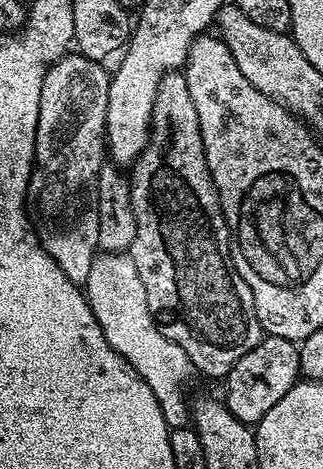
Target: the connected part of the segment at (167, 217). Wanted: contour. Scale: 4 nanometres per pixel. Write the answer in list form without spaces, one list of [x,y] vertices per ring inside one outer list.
[[[181,71],[166,72],[160,82],[156,102],[152,106],[150,140],[146,144],[145,150],[134,161],[132,171],[129,173],[128,179],[132,210],[136,214],[136,238],[130,244],[128,254],[136,262],[136,270],[140,270],[140,282],[144,282],[144,294],[148,294],[148,310],[158,321],[158,327],[162,329],[162,332],[172,342],[176,342],[180,346],[180,350],[184,350],[184,354],[188,354],[188,358],[199,373],[225,378],[232,370],[232,366],[236,366],[236,362],[240,362],[240,358],[244,358],[244,354],[248,354],[248,350],[252,350],[252,346],[256,346],[262,341],[264,333],[260,318],[256,314],[256,306],[252,302],[252,290],[248,290],[248,282],[244,282],[244,278],[240,278],[234,265],[234,259],[230,256],[230,231],[222,213],[218,191],[212,182],[212,174],[208,170],[206,151],[200,134],[200,118],[196,118],[196,102],[192,102],[192,94],[188,94],[188,82]]]

